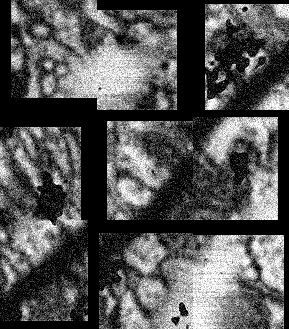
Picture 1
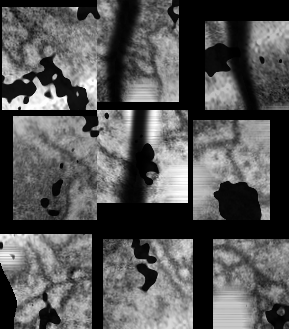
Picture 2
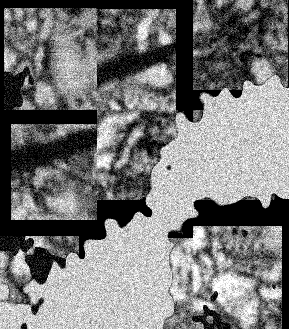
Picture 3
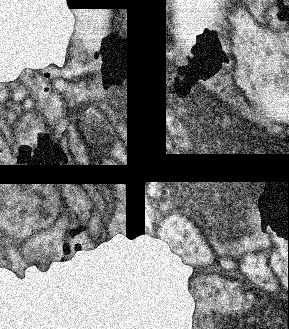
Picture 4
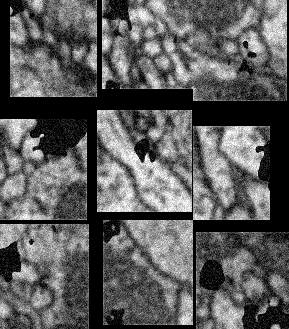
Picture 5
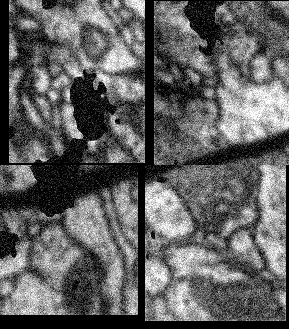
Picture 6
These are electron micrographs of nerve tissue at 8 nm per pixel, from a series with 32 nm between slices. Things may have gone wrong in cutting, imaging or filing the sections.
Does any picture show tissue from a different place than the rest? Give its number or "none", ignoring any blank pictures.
3

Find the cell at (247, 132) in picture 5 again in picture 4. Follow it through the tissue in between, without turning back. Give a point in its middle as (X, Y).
(184, 246)

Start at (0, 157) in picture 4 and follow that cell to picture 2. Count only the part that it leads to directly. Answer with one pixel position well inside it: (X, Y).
(145, 311)

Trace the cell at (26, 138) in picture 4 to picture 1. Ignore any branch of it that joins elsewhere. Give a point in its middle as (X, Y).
(58, 149)

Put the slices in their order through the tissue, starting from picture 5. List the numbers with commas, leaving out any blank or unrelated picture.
5, 1, 6, 2, 4

